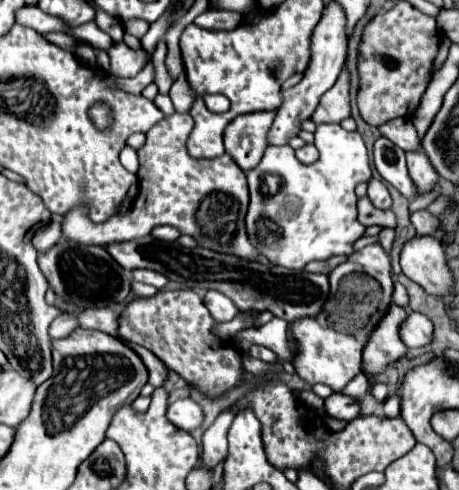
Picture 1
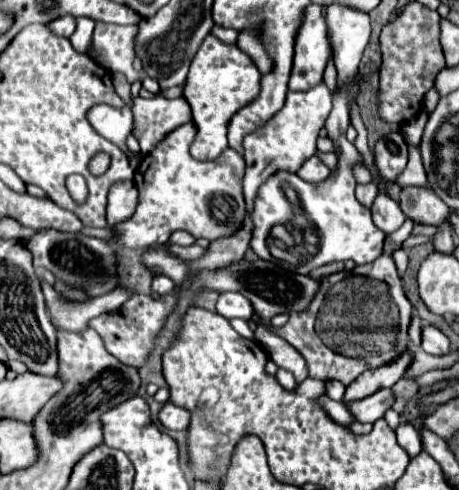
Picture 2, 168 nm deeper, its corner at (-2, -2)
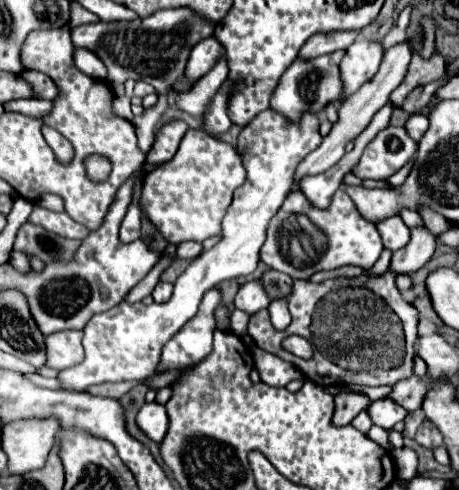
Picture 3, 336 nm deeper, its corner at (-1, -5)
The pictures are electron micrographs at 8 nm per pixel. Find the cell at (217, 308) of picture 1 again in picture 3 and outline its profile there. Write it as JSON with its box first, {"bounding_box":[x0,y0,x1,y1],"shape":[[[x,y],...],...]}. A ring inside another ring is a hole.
{"bounding_box":[235,280,269,314],"shape":[[[249,280],[245,282],[237,296],[235,296],[235,308],[245,310],[247,314],[255,314],[269,306],[269,296],[265,296],[265,288],[261,288],[261,280]]]}

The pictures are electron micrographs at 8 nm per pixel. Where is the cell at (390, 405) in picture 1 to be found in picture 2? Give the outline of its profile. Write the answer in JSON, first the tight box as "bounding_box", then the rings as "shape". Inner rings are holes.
{"bounding_box":[396,421,422,457],"shape":[[[404,421],[396,427],[396,437],[398,437],[398,443],[410,453],[410,457],[416,457],[418,451],[422,451],[422,441],[420,441],[420,435],[418,431],[414,429],[412,423]]]}

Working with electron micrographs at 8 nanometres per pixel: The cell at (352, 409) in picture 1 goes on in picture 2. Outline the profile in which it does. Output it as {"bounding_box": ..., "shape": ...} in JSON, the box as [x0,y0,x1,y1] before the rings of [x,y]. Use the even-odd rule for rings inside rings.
{"bounding_box":[346,389,394,423],"shape":[[[380,389],[378,393],[372,393],[362,401],[346,403],[346,407],[358,423],[374,423],[378,417],[384,415],[386,409],[392,407],[392,403],[394,403],[392,389]]]}

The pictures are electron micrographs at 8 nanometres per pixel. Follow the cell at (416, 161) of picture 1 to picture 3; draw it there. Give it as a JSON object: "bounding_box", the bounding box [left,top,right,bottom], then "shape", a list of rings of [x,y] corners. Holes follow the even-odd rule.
{"bounding_box":[389,228,437,276],"shape":[[[413,228],[409,244],[393,254],[389,270],[397,276],[415,274],[423,264],[429,262],[429,258],[435,252],[435,244],[437,244],[437,240],[427,228]]]}

